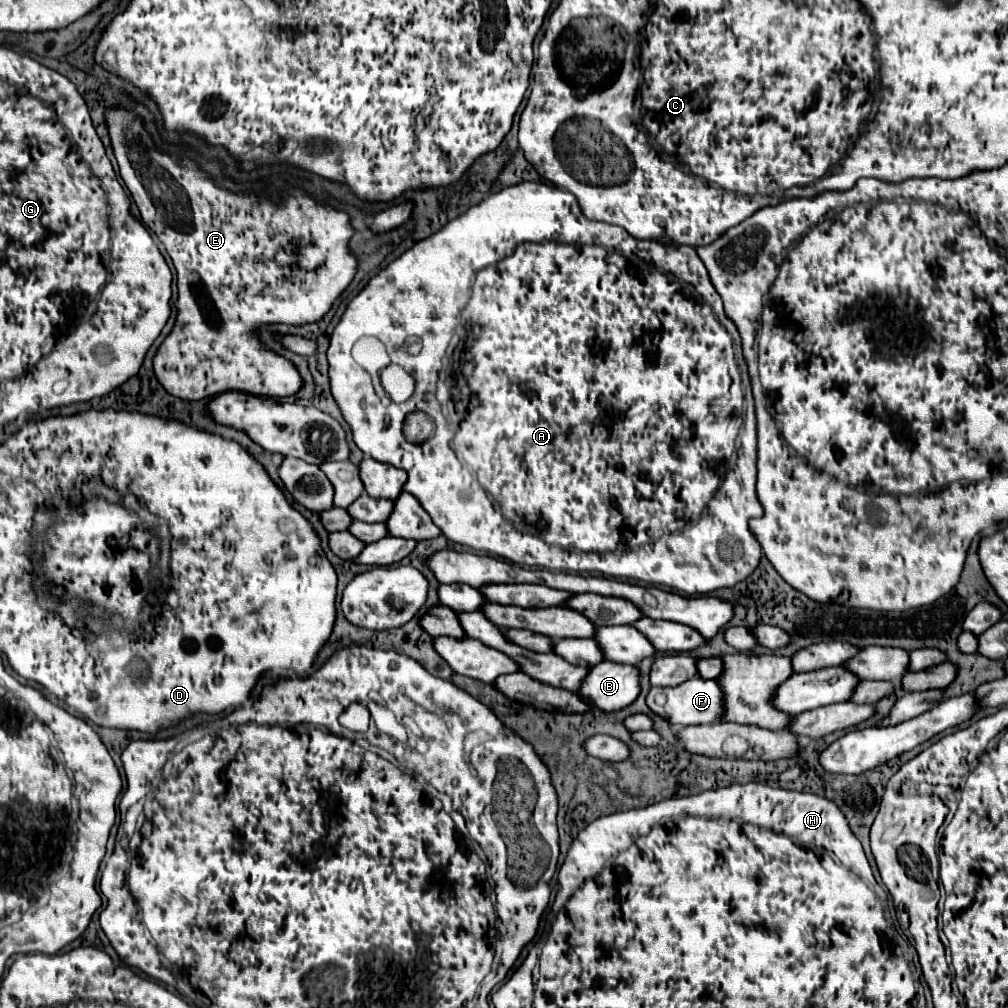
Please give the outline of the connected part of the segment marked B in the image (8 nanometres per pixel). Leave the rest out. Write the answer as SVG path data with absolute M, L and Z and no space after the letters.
M599 663L591 667L585 687L579 691L593 707L619 711L629 707L641 693L641 671L635 665Z

